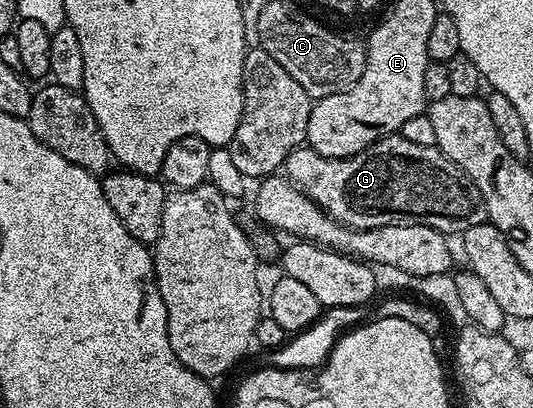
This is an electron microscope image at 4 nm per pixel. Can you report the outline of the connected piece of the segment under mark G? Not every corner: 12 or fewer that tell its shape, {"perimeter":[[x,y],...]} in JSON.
{"perimeter":[[381,138],[350,158],[302,148],[283,174],[351,230],[486,221],[437,145]]}

